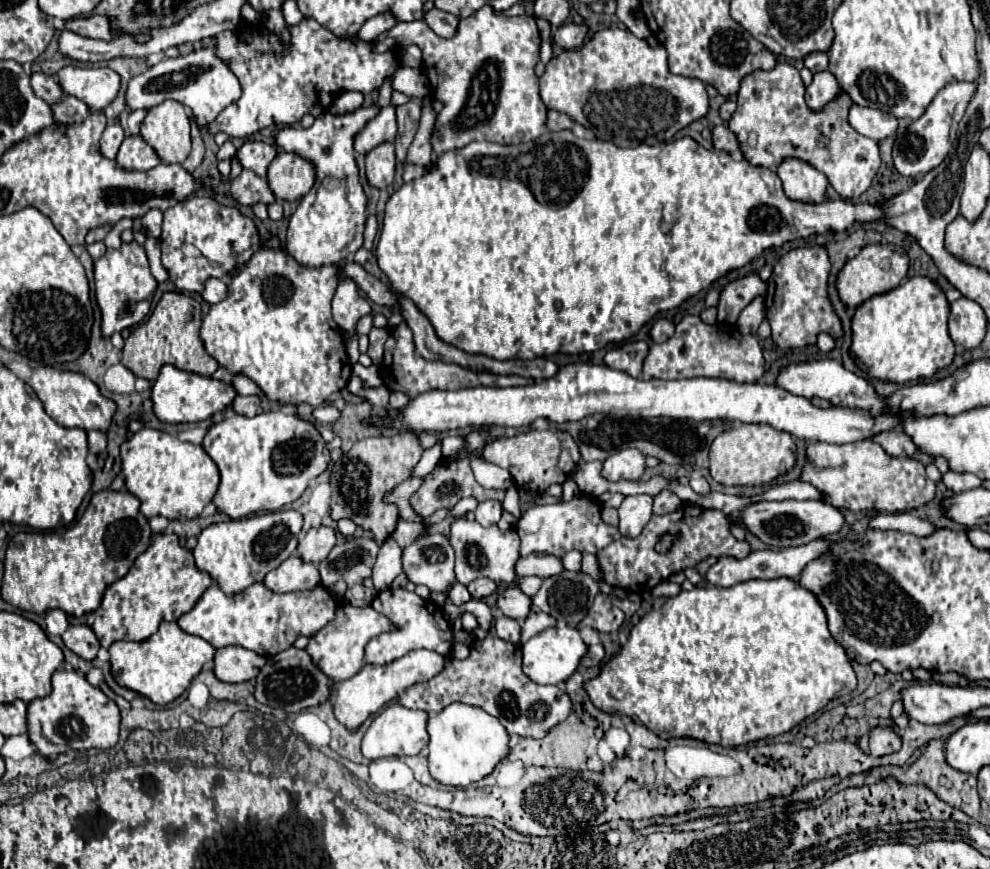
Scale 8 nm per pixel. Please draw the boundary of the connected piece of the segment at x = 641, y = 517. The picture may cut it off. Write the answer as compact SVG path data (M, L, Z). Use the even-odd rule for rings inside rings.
M649 494L625 496L625 500L619 506L619 532L623 536L635 538L647 526L651 516L653 516L653 496Z

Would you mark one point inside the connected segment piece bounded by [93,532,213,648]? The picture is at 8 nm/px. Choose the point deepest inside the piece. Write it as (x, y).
(163, 583)

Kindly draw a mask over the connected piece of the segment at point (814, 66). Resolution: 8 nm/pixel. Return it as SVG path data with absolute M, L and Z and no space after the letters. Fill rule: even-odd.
M813 52L805 58L805 66L813 72L813 74L819 74L821 70L827 70L829 68L829 58L825 52Z

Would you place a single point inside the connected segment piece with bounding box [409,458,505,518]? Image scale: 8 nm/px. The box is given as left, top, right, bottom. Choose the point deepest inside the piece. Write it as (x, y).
(451, 480)

